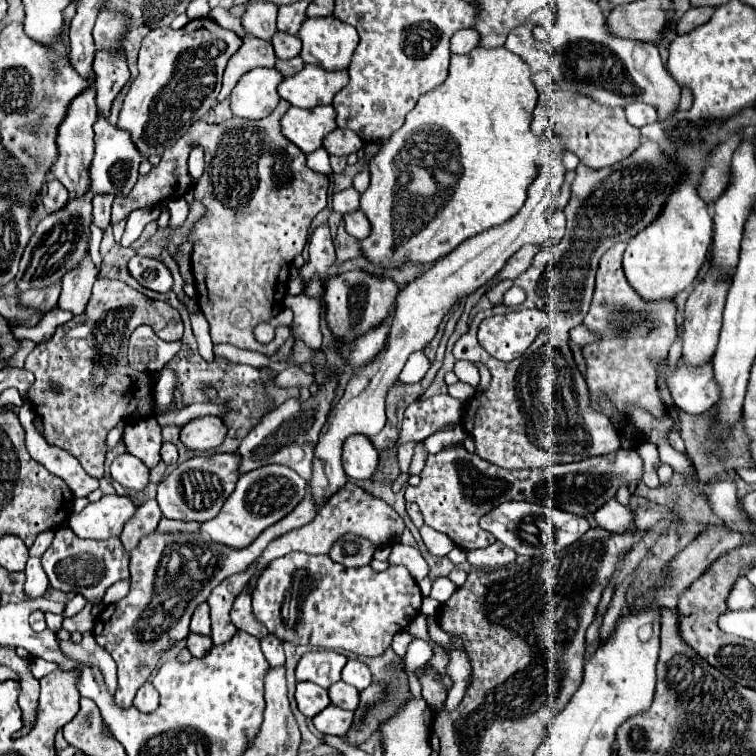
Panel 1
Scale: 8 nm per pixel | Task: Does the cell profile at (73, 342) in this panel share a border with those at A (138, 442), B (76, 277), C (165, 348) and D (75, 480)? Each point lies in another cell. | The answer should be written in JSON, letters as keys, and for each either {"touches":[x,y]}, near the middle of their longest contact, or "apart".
{"A":{"touches":[140,417]},"B":{"touches":[88,299]},"C":{"touches":[154,334]},"D":{"touches":[72,456]}}

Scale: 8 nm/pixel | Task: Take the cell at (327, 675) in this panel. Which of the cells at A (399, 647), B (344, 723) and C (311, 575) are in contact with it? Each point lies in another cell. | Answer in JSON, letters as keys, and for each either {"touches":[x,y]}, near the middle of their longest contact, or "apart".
{"A":"apart","B":"apart","C":{"touches":[335,650]}}

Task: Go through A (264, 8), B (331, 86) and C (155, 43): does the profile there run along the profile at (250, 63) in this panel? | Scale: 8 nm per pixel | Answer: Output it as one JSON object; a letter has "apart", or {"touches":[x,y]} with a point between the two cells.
{"A":{"touches":[259,38]},"B":"apart","C":{"touches":[225,68]}}

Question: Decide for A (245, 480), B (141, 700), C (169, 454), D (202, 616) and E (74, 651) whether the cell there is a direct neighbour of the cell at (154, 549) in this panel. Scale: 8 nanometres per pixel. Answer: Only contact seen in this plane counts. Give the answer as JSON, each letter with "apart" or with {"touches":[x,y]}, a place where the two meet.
{"A":{"touches":[257,536]},"B":{"touches":[136,693]},"C":"apart","D":{"touches":[192,614]},"E":{"touches":[110,656]}}

